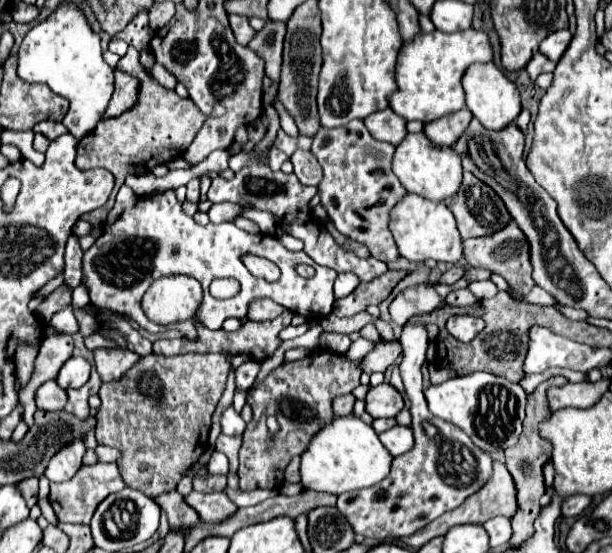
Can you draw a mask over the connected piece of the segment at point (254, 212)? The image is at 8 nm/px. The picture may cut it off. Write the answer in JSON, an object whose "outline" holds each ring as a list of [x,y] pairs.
{"outline":[[[247,207],[247,211],[243,211],[243,217],[255,221],[261,227],[261,233],[267,233],[269,235],[275,229],[275,217],[269,211],[259,211],[255,207]]]}

